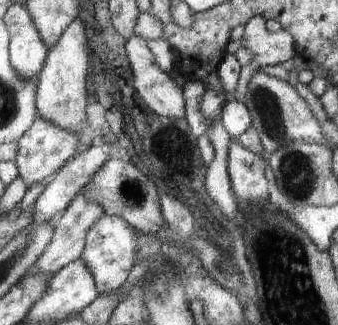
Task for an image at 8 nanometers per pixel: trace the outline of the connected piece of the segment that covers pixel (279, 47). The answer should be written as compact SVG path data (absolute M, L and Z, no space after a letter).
M254 16L245 25L243 46L253 54L253 60L241 67L234 95L237 102L245 102L249 81L261 66L281 64L296 55L295 41L291 34L283 30L269 32L266 22L263 16Z

